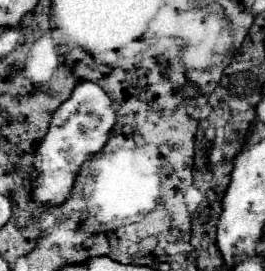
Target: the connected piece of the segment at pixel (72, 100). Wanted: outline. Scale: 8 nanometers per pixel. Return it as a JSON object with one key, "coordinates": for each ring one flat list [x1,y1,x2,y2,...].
{"coordinates":[[81,81,71,93,71,97,53,113,49,131,37,149,35,159,39,169,37,173,39,185,35,189,35,199,43,203,63,203,65,197,69,195,77,169,91,153,97,153,105,145,113,123,115,109,109,95,97,83]]}

